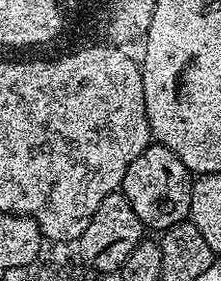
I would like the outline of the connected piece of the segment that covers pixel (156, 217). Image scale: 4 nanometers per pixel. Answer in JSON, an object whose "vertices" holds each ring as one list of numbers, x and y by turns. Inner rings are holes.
{"vertices":[[153,143,148,146,146,151,142,151,142,155,138,155,138,159,134,159,134,163,130,163,124,176,122,192,124,198,130,203,130,207,134,207,134,215,138,215,138,219,145,227,149,230,163,231,180,224,181,221,189,220,188,212,190,211,193,180,193,174,189,173,188,168,182,163,182,159,178,159,178,155,174,155,174,151]]}

